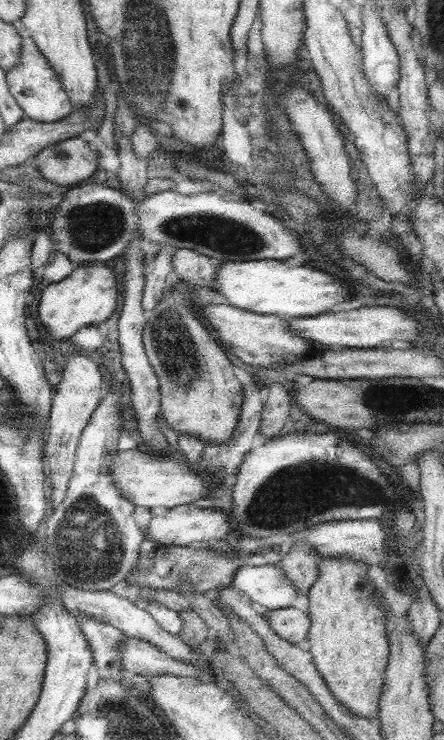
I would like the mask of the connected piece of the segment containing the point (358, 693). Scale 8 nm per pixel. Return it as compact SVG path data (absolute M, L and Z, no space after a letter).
M327 558L317 564L317 578L306 594L306 613L309 617L306 637L309 641L308 654L312 657L314 668L333 699L343 704L353 717L369 721L377 721L378 718L378 699L388 658L387 622L383 620L383 608L379 606L375 589L367 572L367 564L347 558Z

